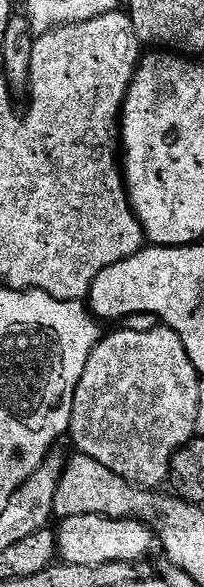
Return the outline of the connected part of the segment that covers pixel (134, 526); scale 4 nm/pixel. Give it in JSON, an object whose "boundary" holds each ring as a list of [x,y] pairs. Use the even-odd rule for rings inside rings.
{"boundary":[[[105,515],[66,516],[55,528],[56,554],[59,562],[70,565],[106,565],[109,561],[138,563],[154,547],[154,532],[147,523],[133,517],[111,519]]]}

